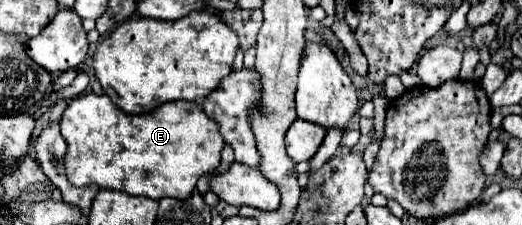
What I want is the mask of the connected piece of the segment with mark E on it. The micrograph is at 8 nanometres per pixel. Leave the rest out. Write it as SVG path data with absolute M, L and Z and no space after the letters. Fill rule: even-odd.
M82 93L64 109L60 127L62 137L68 143L66 175L72 185L98 185L102 189L116 189L128 195L146 195L156 201L162 197L188 199L196 187L196 181L220 165L220 151L224 147L224 139L218 135L218 125L212 123L202 107L194 101L170 101L150 113L130 115L118 109L106 95Z

